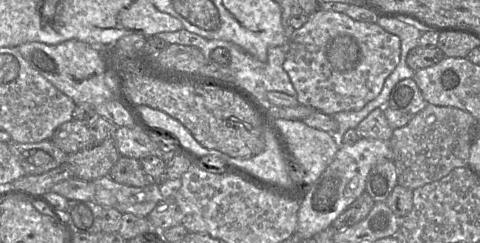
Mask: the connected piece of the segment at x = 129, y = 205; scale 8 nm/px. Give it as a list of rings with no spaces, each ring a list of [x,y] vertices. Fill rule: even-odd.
[[[109,175],[92,181],[95,187],[94,201],[103,207],[112,207],[122,214],[131,213],[147,217],[162,201],[159,184],[133,187],[115,182]]]

